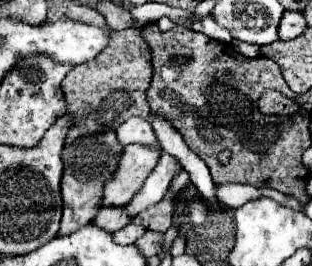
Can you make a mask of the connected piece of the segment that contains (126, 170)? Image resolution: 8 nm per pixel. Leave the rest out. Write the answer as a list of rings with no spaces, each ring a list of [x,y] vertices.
[[[126,145],[118,161],[118,169],[114,171],[114,177],[106,181],[106,185],[102,187],[102,203],[112,207],[126,205],[142,187],[146,175],[154,169],[158,157],[160,157],[158,149]]]

